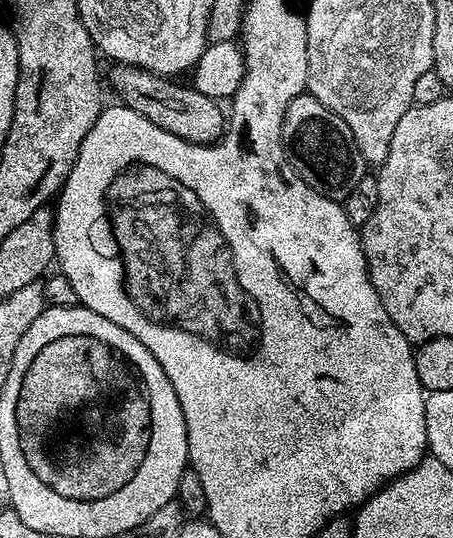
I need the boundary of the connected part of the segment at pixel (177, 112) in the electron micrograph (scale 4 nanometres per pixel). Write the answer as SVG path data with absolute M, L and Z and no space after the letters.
M114 63L109 66L110 85L119 102L132 111L144 115L148 123L156 123L164 131L197 145L212 145L222 136L228 117L219 102L208 95L200 95L193 84L181 85L181 80L171 79L161 73L142 69L139 65Z

